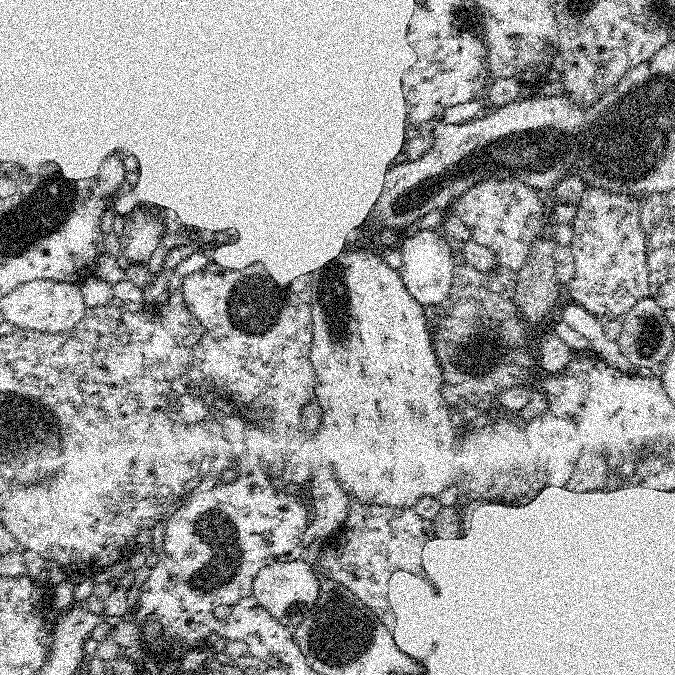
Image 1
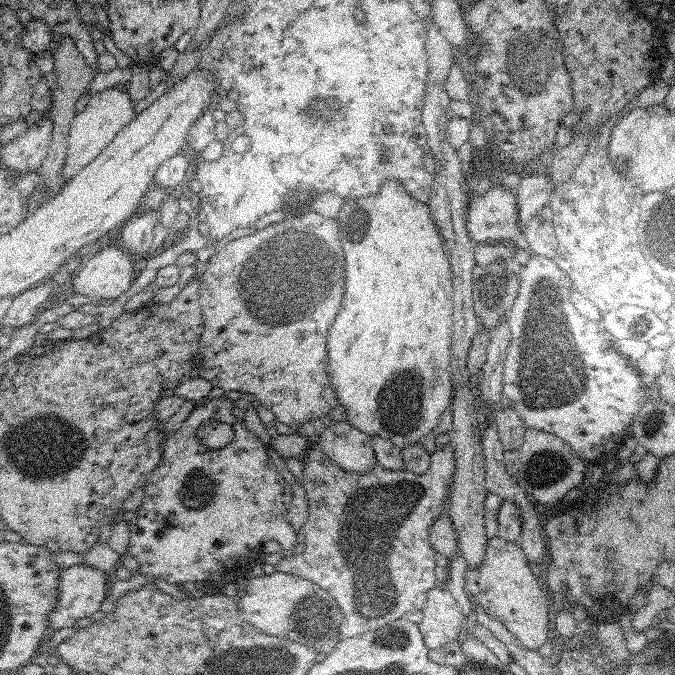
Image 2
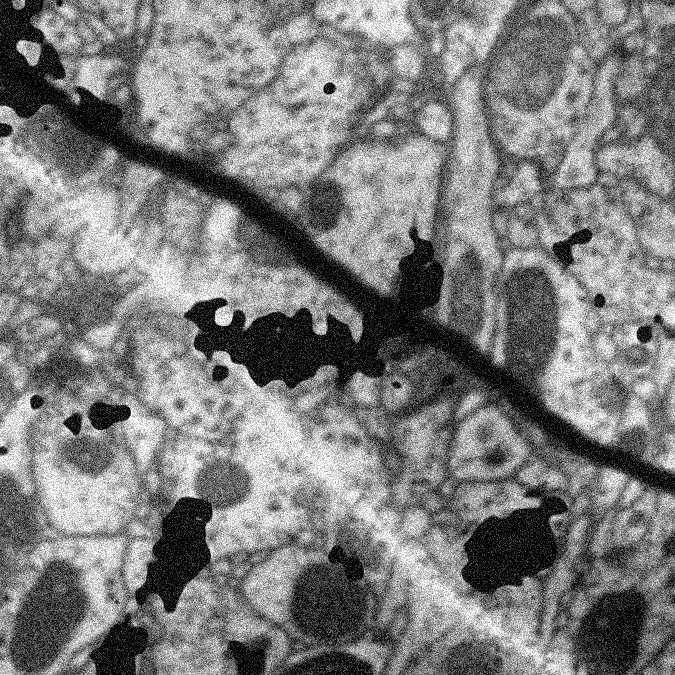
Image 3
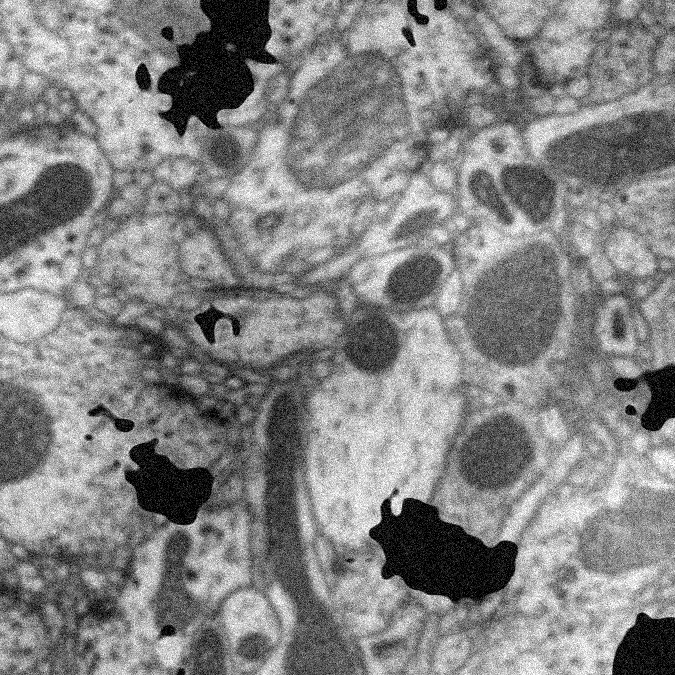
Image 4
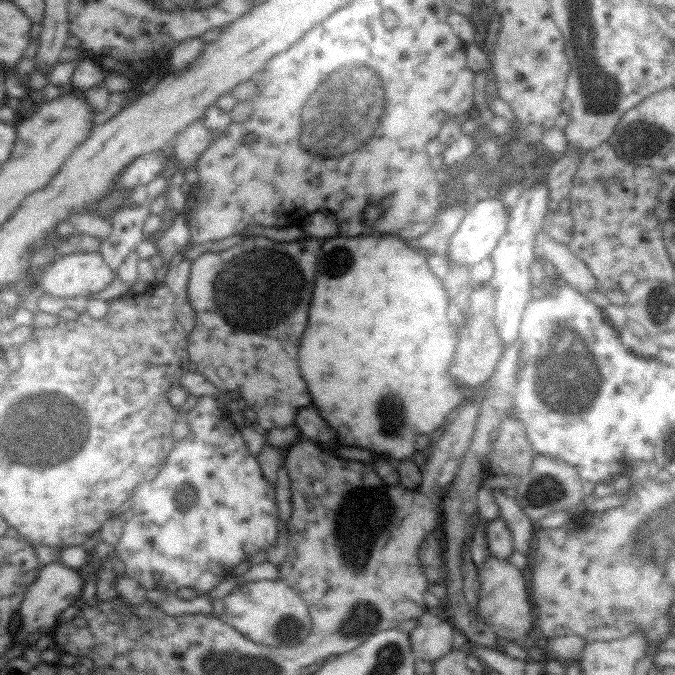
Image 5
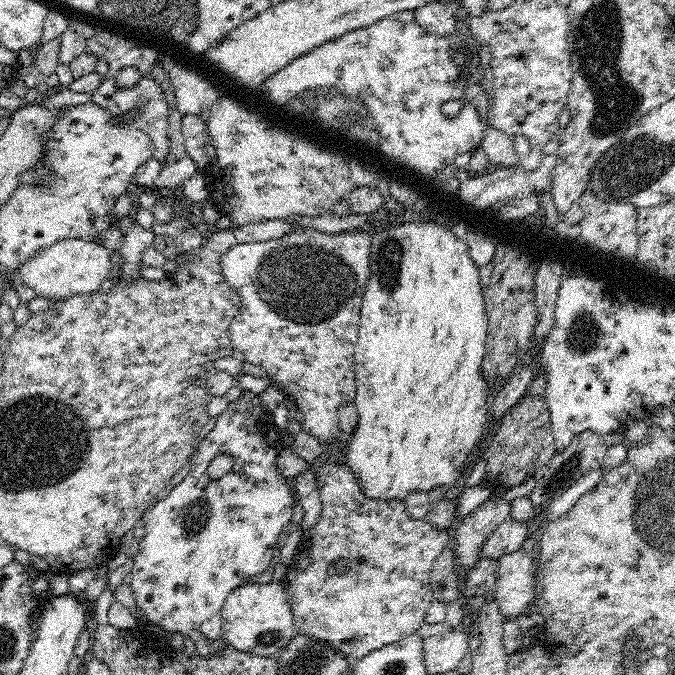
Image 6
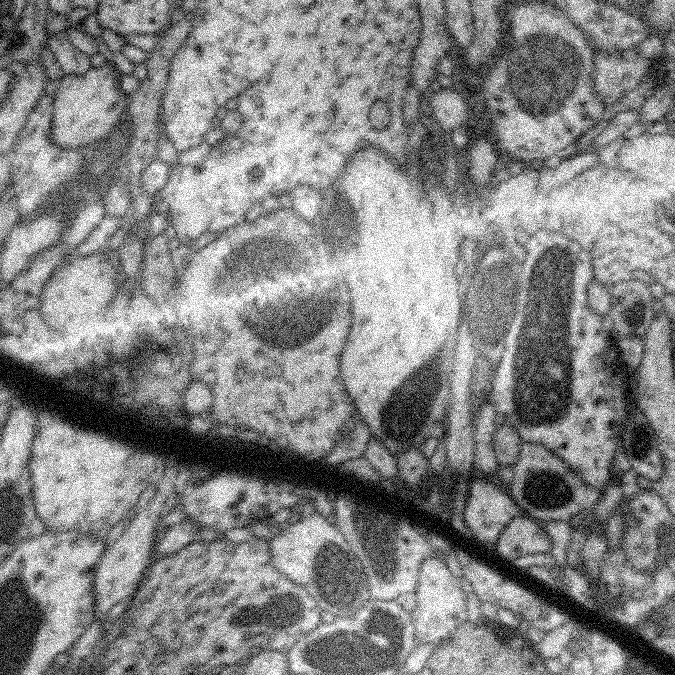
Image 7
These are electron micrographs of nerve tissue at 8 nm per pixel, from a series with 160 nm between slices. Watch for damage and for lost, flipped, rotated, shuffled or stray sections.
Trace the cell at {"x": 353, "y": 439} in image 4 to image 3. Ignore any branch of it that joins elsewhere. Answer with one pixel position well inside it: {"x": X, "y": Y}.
{"x": 371, "y": 215}

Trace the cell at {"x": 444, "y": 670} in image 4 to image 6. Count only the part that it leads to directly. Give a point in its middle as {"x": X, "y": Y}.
{"x": 445, "y": 653}

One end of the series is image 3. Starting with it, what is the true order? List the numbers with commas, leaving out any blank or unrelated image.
3, 7, 2, 5, 6, 1, 4

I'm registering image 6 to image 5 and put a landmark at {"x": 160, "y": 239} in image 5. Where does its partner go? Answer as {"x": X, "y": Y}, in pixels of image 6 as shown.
{"x": 173, "y": 219}

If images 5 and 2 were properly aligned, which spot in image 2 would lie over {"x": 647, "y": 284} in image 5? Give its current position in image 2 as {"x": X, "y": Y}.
{"x": 632, "y": 307}

